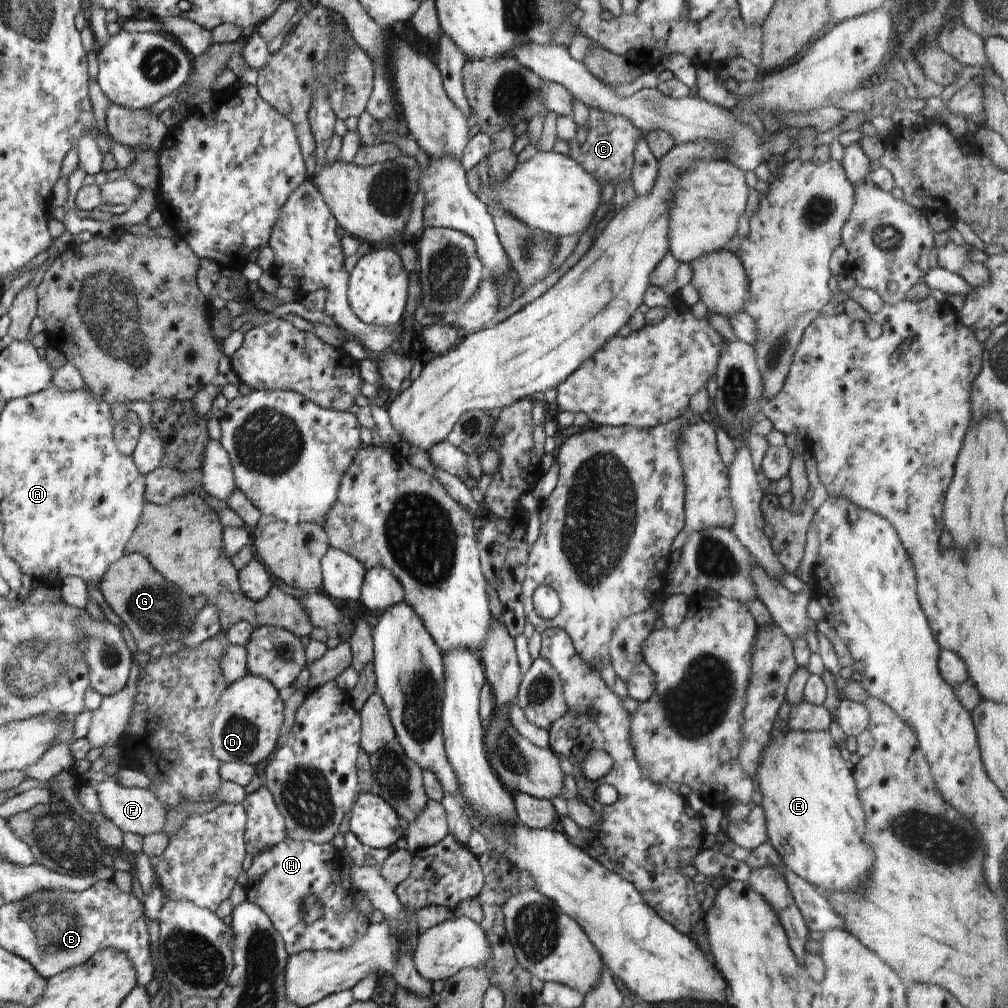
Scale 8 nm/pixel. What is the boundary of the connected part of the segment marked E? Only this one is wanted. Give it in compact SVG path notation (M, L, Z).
M790 730L786 734L773 732L773 735L768 739L766 748L762 752L762 762L758 766L758 784L760 784L760 792L762 792L762 802L759 806L764 808L764 814L766 814L766 827L768 834L769 844L776 850L776 853L780 856L782 863L789 870L792 870L794 874L800 876L800 878L806 880L810 885L817 888L822 888L822 890L830 891L849 891L858 885L862 880L868 878L869 872L873 867L873 852L864 840L865 822L866 815L864 814L864 809L862 808L862 803L860 802L858 796L858 787L853 777L853 771L850 765L842 759L834 739L832 739L830 731L826 732L816 732L806 730L806 732L798 732L798 730Z

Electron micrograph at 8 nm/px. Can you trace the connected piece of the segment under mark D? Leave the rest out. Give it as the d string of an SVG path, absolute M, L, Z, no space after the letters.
M247 673L232 682L218 698L218 709L210 724L210 750L220 764L260 764L273 754L280 745L280 728L283 724L285 705L279 691L260 676Z

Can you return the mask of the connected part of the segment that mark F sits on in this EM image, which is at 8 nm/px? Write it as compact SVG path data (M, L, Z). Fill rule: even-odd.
M116 776L108 777L94 787L100 800L101 814L108 820L112 820L125 834L133 833L144 837L164 831L167 807L150 790L121 786L117 783Z

